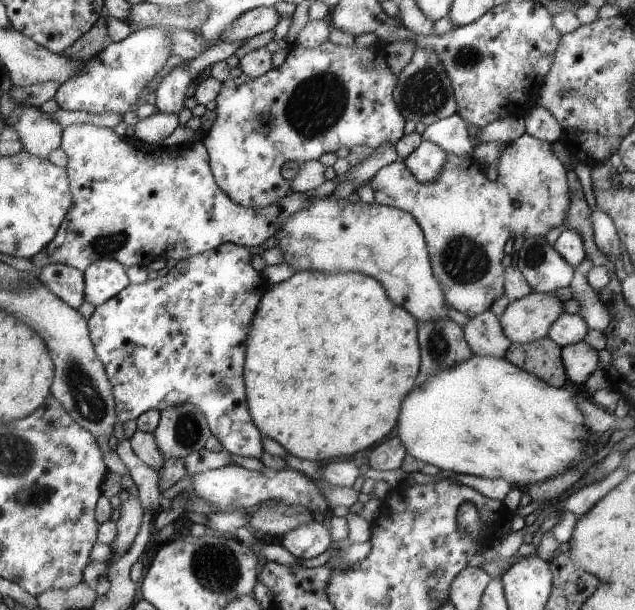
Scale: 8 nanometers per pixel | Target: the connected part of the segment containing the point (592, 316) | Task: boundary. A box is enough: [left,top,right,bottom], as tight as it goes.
[569,255,611,332]

